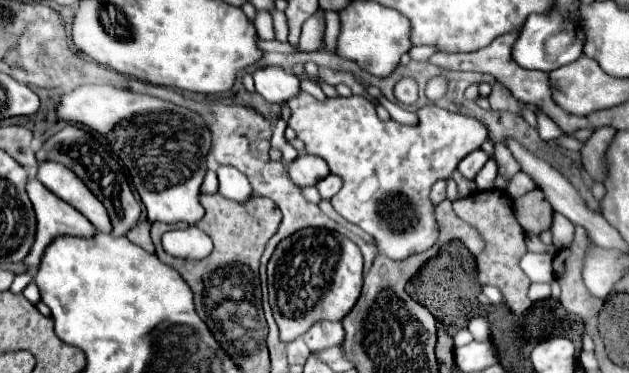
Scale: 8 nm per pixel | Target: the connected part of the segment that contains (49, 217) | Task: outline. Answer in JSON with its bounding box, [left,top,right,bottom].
[24,175,98,267]

